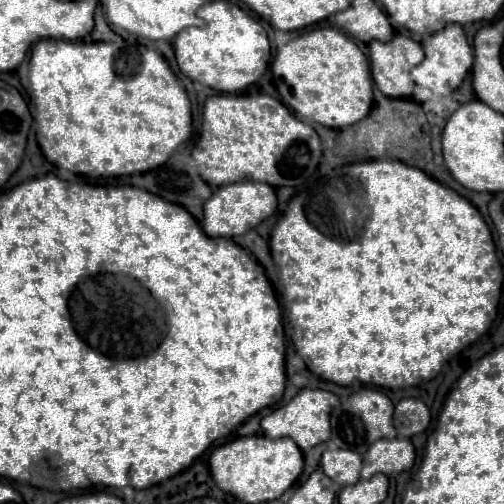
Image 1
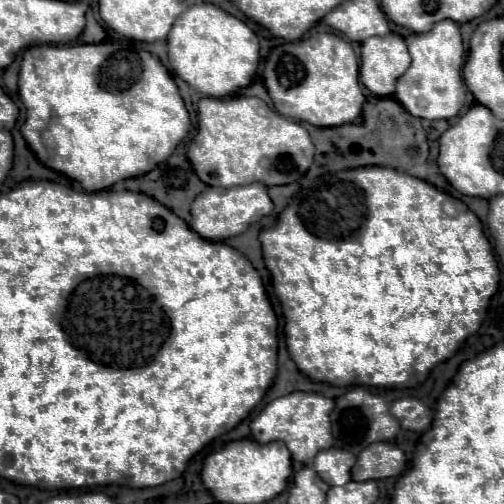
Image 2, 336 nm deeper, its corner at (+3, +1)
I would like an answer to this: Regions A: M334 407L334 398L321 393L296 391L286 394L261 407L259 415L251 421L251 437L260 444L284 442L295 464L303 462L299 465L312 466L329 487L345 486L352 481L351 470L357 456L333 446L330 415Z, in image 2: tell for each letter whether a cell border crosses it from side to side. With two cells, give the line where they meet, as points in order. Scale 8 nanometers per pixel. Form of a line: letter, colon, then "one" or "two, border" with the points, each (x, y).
A: two, border (333, 446), (321, 449), (315, 455), (311, 465)

